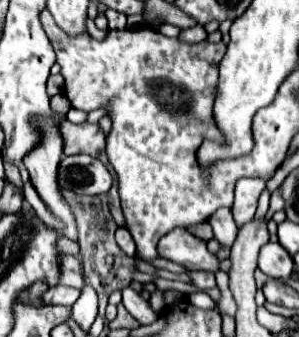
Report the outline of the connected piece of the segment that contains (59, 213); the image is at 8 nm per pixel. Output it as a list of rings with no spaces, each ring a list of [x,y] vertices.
[[[54,132],[48,134],[48,140],[44,140],[40,150],[32,152],[32,156],[24,160],[24,166],[30,172],[30,182],[36,188],[42,202],[46,204],[46,208],[62,222],[58,234],[78,244],[78,228],[76,228],[72,208],[62,196],[58,186],[60,160],[62,160],[62,138],[58,132]]]

